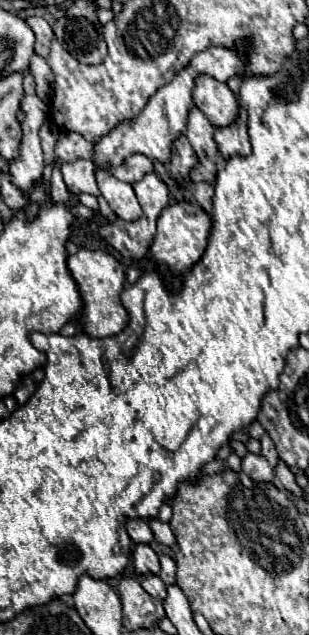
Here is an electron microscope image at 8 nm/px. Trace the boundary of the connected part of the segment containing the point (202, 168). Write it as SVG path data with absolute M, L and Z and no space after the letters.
M190 108L188 114L188 124L186 124L186 138L190 140L192 148L196 150L198 158L200 158L200 166L194 168L190 172L190 180L196 182L214 182L216 176L216 154L218 154L218 146L214 140L214 126L210 124L210 120L196 108Z

